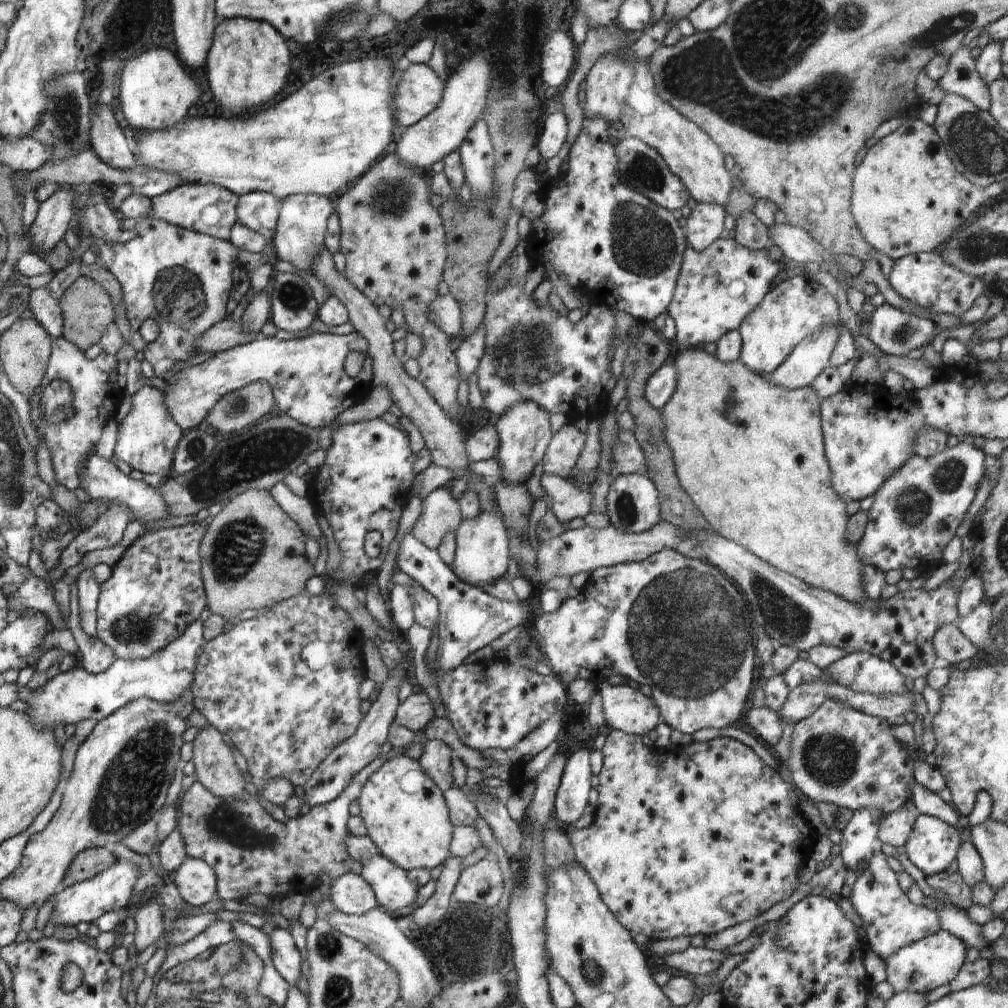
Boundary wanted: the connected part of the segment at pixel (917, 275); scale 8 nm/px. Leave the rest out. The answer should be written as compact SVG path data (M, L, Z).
M942 252L917 253L894 261L888 282L902 298L916 303L921 308L932 308L936 314L964 315L972 304L986 291L986 285L976 276L956 270L942 258Z

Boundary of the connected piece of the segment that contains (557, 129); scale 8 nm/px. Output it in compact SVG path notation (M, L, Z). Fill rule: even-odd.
M563 112L550 114L540 128L537 147L540 155L548 161L558 154L563 144L567 143L567 118Z

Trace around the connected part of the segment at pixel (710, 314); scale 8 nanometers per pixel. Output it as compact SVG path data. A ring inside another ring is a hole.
M729 236L721 237L704 252L686 248L683 268L678 276L675 296L668 306L668 317L676 323L676 344L681 350L694 349L698 344L719 343L728 332L740 324L768 295L776 274L786 267L784 260L771 260L766 249L744 248Z

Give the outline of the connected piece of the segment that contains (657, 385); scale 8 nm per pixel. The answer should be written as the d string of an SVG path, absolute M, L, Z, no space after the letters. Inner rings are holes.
M664 363L648 378L643 394L650 402L650 406L662 411L672 400L676 388L678 388L678 370L674 368L674 364Z

